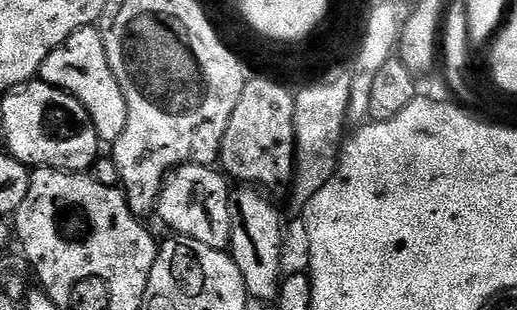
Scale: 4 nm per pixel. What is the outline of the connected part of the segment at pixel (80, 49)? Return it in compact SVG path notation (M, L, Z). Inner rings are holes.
M100 28L80 29L71 34L59 47L55 47L55 51L51 51L51 55L47 55L41 65L39 77L47 84L70 93L72 97L79 99L79 103L83 103L83 107L87 107L87 115L91 115L95 131L101 136L102 142L112 143L119 139L119 135L123 135L123 127L127 127L127 99L123 99L123 87L119 87L119 79L115 79L111 63L107 63L107 47Z

